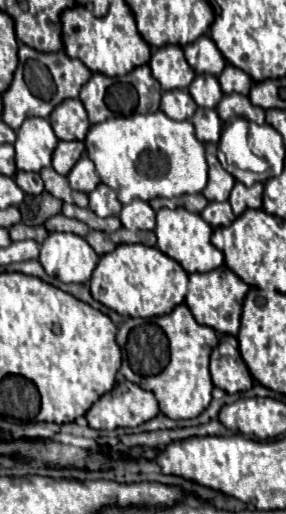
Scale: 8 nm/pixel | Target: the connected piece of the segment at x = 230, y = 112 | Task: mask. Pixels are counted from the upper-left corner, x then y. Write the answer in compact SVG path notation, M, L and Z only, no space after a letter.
M226 94L220 104L216 106L218 110L218 116L222 120L230 120L230 118L246 118L250 122L256 122L256 124L266 124L264 120L264 110L262 108L256 108L248 96L242 96L242 94Z

